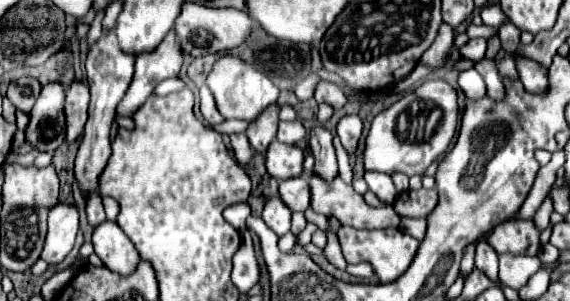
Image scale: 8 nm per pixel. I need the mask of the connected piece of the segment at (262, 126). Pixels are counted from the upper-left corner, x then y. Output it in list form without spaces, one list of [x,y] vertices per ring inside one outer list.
[[[274,103],[274,105],[268,105],[262,115],[250,123],[246,135],[248,135],[248,141],[252,145],[254,151],[258,153],[266,153],[266,147],[274,141],[276,137],[276,129],[278,129],[278,109],[280,105]]]

